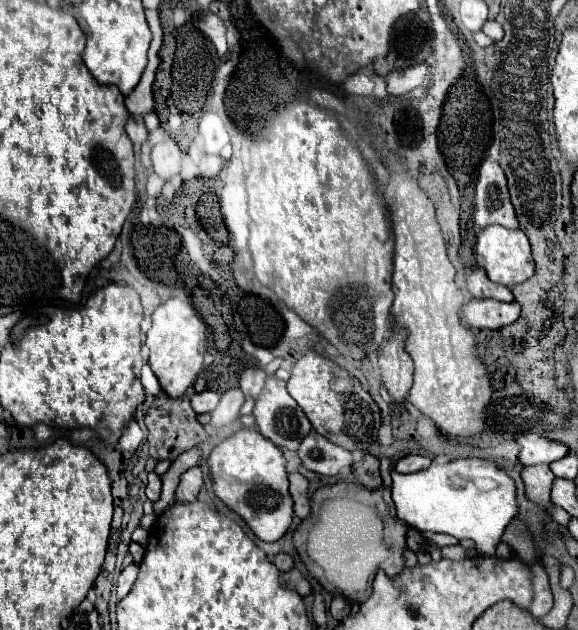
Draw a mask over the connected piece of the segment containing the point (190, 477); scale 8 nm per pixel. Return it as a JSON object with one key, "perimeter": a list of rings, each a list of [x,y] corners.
{"perimeter":[[[199,466],[183,472],[181,474],[181,482],[179,482],[177,490],[175,490],[175,500],[183,502],[183,504],[193,502],[197,498],[197,494],[199,494],[201,486],[203,486],[203,476],[201,476],[201,468]]]}

